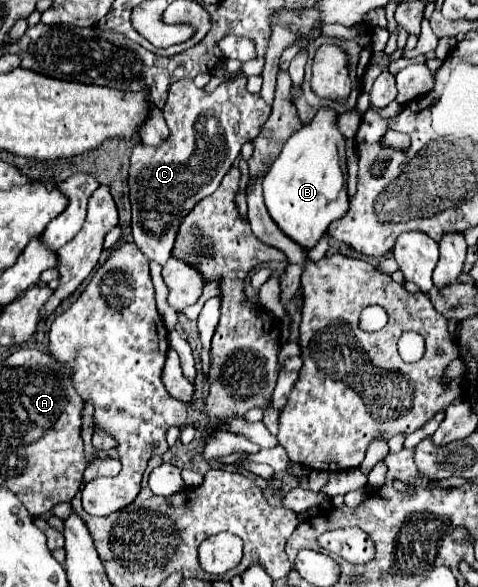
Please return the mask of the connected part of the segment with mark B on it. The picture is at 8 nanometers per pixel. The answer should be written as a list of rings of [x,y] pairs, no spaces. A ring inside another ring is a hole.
[[[322,109],[316,113],[310,125],[298,129],[282,147],[280,157],[272,163],[270,171],[262,179],[264,205],[272,217],[272,221],[286,233],[292,241],[296,241],[302,249],[312,249],[320,237],[328,231],[330,223],[342,219],[348,211],[348,181],[346,181],[346,153],[344,153],[344,137],[336,127],[336,113],[332,109]]]

